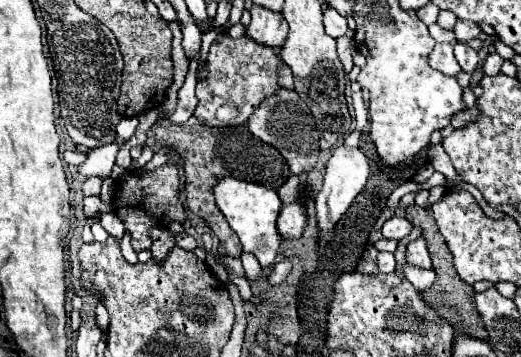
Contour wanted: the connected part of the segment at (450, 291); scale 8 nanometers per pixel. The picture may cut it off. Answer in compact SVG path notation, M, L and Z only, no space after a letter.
M409 206L405 210L405 218L409 222L413 222L413 224L419 224L421 230L423 230L423 236L427 238L427 248L429 248L429 254L431 254L431 260L433 260L433 268L435 268L435 274L437 274L437 278L433 282L433 288L429 288L429 292L427 292L429 302L439 310L441 316L453 316L451 322L453 322L453 328L457 332L469 332L469 336L477 336L481 340L487 340L489 336L487 336L487 332L485 332L485 328L481 324L481 316L475 310L475 300L473 300L475 290L473 290L473 286L465 284L457 276L457 270L453 266L453 254L449 252L449 248L445 244L445 238L441 236L431 212L421 208L421 206Z

